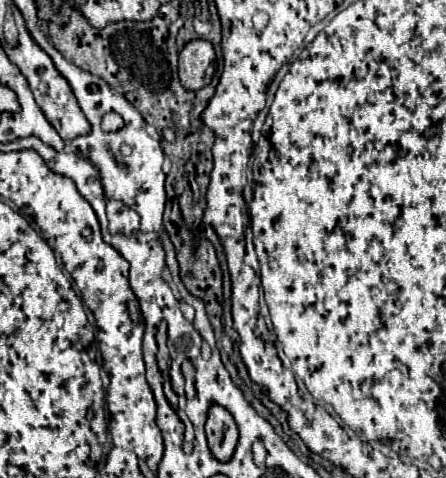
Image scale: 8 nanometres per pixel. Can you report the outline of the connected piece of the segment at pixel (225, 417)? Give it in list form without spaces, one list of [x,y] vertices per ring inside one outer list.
[[[213,404],[207,412],[207,422],[205,422],[205,434],[209,448],[213,456],[221,462],[229,460],[235,446],[237,446],[237,424],[233,416],[229,414],[227,408]]]

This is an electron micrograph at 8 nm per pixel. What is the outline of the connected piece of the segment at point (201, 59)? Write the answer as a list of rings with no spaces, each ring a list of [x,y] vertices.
[[[191,40],[179,52],[179,78],[183,88],[199,90],[207,86],[207,68],[213,64],[215,52],[207,40]]]

